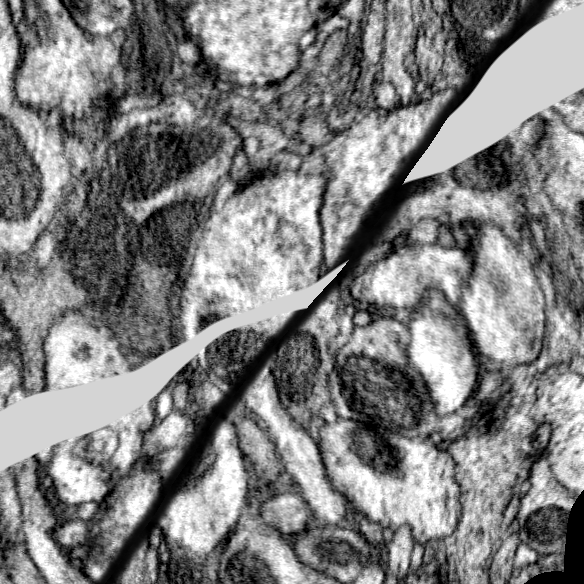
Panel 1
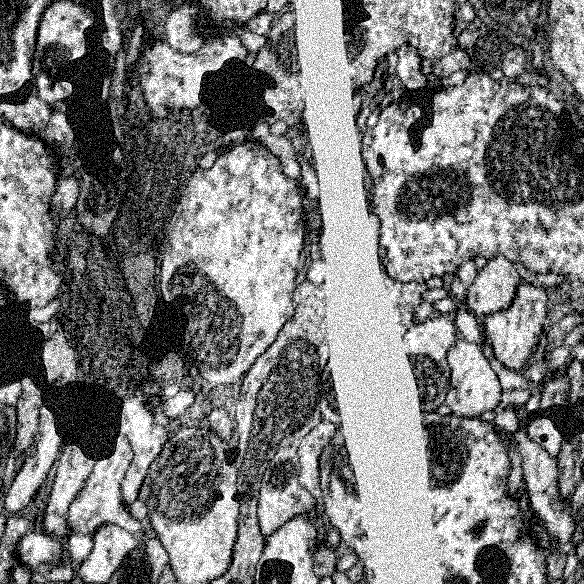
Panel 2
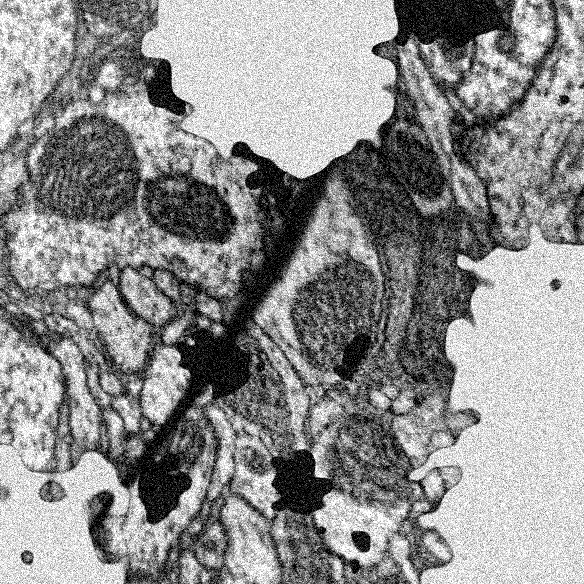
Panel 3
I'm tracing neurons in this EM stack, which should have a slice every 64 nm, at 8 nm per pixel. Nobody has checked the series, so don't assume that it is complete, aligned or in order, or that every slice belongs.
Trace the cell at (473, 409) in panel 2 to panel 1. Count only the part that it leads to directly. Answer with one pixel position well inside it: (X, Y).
(445, 362)

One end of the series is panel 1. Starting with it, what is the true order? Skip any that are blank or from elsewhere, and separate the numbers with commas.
1, 3, 2

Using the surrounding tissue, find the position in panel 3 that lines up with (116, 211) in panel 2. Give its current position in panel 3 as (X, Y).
(413, 196)

